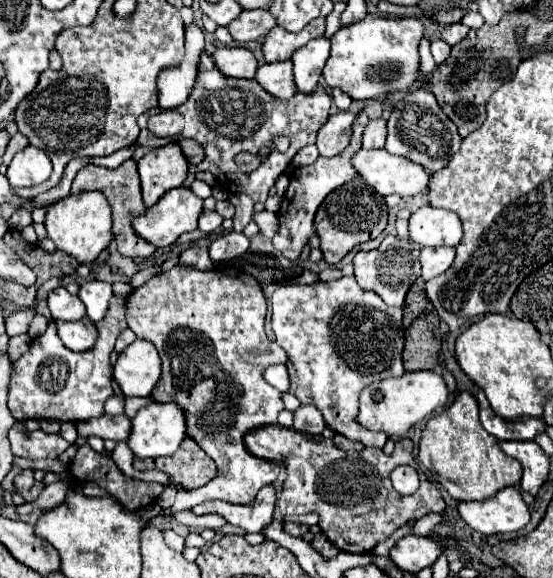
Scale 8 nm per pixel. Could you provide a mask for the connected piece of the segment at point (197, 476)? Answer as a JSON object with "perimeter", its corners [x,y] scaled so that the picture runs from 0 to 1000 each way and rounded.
{"perimeter":[[[344,756],[329,763],[329,773],[322,773],[315,787],[293,794],[242,794],[242,808],[297,815],[336,846],[362,846],[391,825],[387,798]]]}

